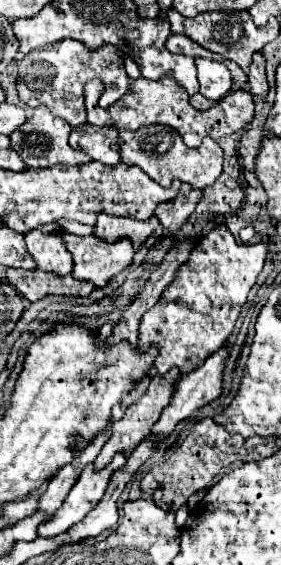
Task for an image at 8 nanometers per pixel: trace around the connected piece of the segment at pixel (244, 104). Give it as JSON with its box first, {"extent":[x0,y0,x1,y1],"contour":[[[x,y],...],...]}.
{"extent":[85,75,253,147],"contour":[[[165,75],[159,81],[151,81],[145,77],[137,77],[129,81],[129,93],[125,95],[125,103],[113,103],[108,110],[100,108],[98,99],[104,91],[103,82],[93,79],[85,85],[85,108],[87,121],[93,125],[103,127],[111,125],[117,129],[139,129],[143,125],[153,125],[153,123],[163,123],[167,127],[173,127],[181,137],[187,147],[197,147],[201,145],[203,137],[219,139],[231,133],[237,133],[243,129],[251,119],[253,119],[253,97],[245,91],[239,93],[229,93],[221,101],[213,105],[209,111],[197,111],[189,103],[189,95],[181,85],[175,81],[173,75]]]}

